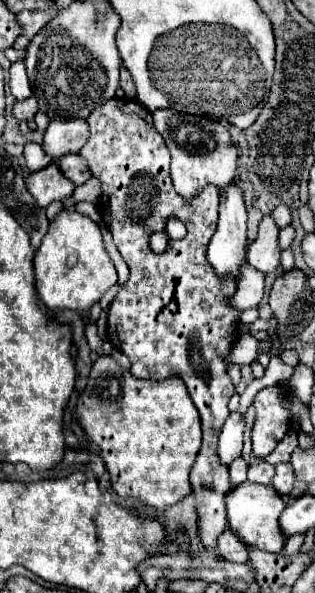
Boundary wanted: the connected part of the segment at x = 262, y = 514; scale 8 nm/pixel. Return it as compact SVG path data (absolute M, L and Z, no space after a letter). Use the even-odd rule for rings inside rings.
M245 481L243 485L235 487L225 495L227 503L227 519L229 519L229 529L249 547L249 549L261 549L261 551L271 551L271 553L281 553L285 545L285 535L279 525L279 515L285 509L285 501L281 495L275 491L273 485L259 485Z

